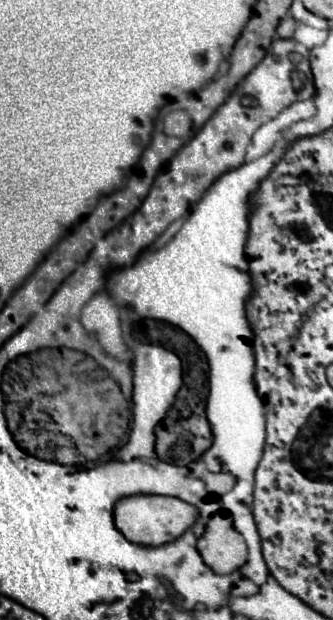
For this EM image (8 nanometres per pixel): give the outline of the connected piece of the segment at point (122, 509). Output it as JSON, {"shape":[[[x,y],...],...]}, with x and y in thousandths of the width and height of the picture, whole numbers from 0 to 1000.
{"shape":[[[408,797],[408,800],[366,803],[342,819],[348,852],[390,874],[426,877],[426,881],[486,881],[486,877],[523,874],[589,842],[589,835],[595,835],[595,823],[577,813],[565,813],[541,803],[517,803],[517,800]]]}

